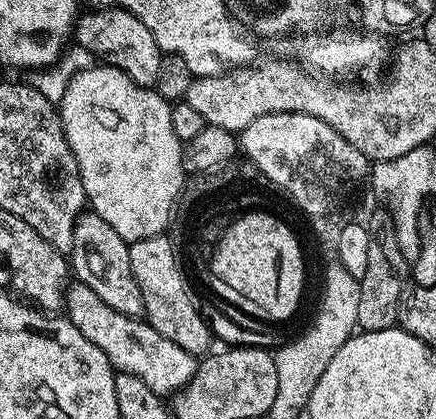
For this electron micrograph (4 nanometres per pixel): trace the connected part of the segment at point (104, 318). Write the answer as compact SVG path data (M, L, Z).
M80 283L70 284L63 305L66 310L69 308L69 320L79 327L79 331L83 331L87 339L91 339L91 343L95 343L95 347L99 347L99 351L103 351L103 355L107 355L114 370L143 379L143 383L147 383L147 387L158 395L176 394L197 374L198 358L171 343L171 339L159 335L159 331L155 331L148 320L128 317L115 311L115 307L107 307L107 303L103 303L103 299L99 299L91 287Z

